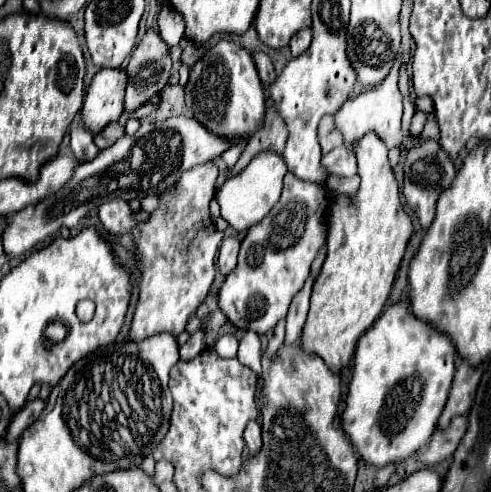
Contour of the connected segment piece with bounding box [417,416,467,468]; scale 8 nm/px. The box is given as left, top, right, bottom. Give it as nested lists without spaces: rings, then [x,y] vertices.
[[[467,416],[453,418],[447,428],[437,426],[431,440],[429,440],[429,444],[417,454],[417,460],[425,468],[431,468],[431,466],[439,464],[441,460],[453,456],[453,452],[457,450],[465,430],[467,430]]]

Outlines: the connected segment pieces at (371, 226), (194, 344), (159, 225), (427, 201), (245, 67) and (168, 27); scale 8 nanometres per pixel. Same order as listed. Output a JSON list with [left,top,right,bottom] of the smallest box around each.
[[301,134,413,374],[181,330,205,360],[127,164,223,342],[401,140,455,230],[185,40,265,138],[157,4,185,48]]

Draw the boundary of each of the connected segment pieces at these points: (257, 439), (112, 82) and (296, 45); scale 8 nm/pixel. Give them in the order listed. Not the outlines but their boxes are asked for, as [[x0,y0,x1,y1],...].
[[243,420,261,456],[81,68,127,136],[291,28,311,58]]

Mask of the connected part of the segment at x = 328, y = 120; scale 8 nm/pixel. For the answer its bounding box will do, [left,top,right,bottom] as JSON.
[319,116,341,154]

